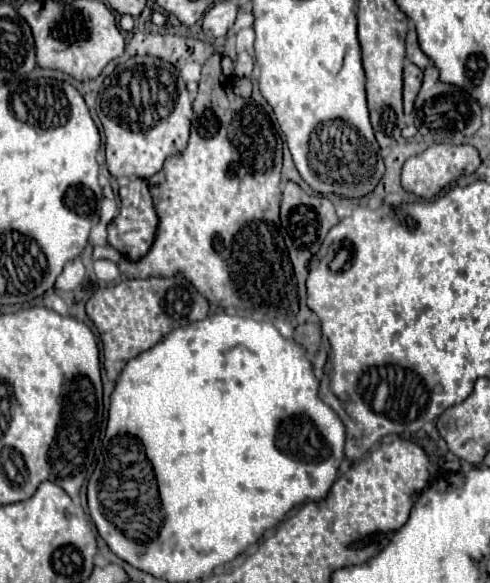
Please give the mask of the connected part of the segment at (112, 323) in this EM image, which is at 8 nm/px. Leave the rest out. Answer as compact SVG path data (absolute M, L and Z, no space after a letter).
M183 276L121 280L115 286L95 290L87 302L87 316L103 340L103 368L109 380L115 380L127 360L137 356L137 352L157 344L169 328L179 328L181 324L189 324L199 318L203 320L207 314L209 302Z

